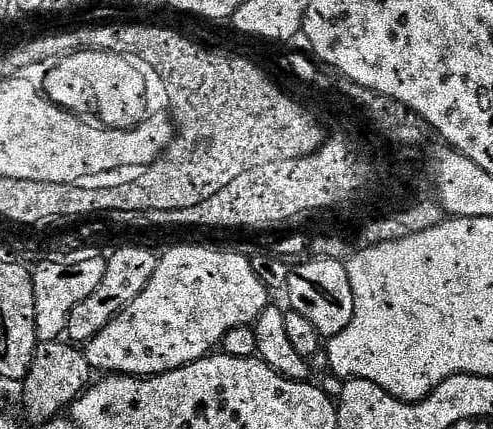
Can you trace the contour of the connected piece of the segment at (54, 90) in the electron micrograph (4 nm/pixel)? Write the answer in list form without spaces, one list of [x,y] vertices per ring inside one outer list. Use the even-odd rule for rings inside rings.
[[[83,51],[76,52],[67,56],[61,61],[54,63],[46,72],[48,72],[41,82],[41,90],[46,98],[54,104],[62,106],[65,102],[74,101],[74,95],[71,94],[71,88],[79,80],[85,78],[87,83],[93,78],[99,76],[108,79],[107,94],[99,96],[101,110],[99,116],[100,123],[104,127],[113,130],[128,130],[136,127],[145,114],[145,82],[136,69],[138,68],[128,57],[117,56],[113,53]]]

